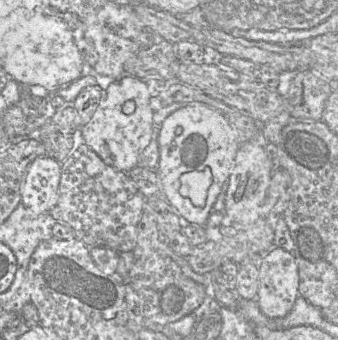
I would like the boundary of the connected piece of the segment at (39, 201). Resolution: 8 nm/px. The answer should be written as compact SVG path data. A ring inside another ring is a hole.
M49 155L34 159L21 185L21 203L34 213L49 213L59 198L61 163Z

